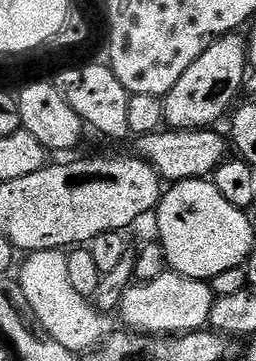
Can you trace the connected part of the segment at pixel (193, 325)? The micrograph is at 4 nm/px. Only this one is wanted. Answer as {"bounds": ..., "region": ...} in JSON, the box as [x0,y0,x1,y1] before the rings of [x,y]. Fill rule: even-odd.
{"bounds":[118,271,212,335],"region":[[[171,271],[158,279],[133,284],[124,293],[118,317],[125,321],[129,330],[149,335],[179,335],[195,333],[208,325],[212,310],[211,284],[207,281],[183,277]]]}

